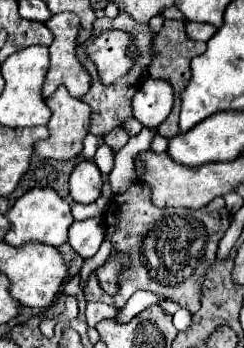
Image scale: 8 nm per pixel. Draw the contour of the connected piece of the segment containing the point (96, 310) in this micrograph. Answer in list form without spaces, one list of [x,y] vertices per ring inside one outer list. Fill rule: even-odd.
[[[90,303],[86,307],[88,327],[96,327],[102,319],[114,318],[118,313],[120,313],[120,309],[116,309],[116,307],[104,305],[104,303]]]

